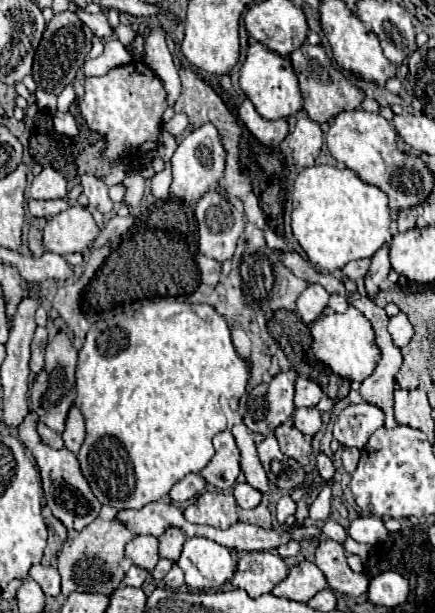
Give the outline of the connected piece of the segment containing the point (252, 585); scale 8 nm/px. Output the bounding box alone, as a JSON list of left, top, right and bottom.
[232,551,288,597]

